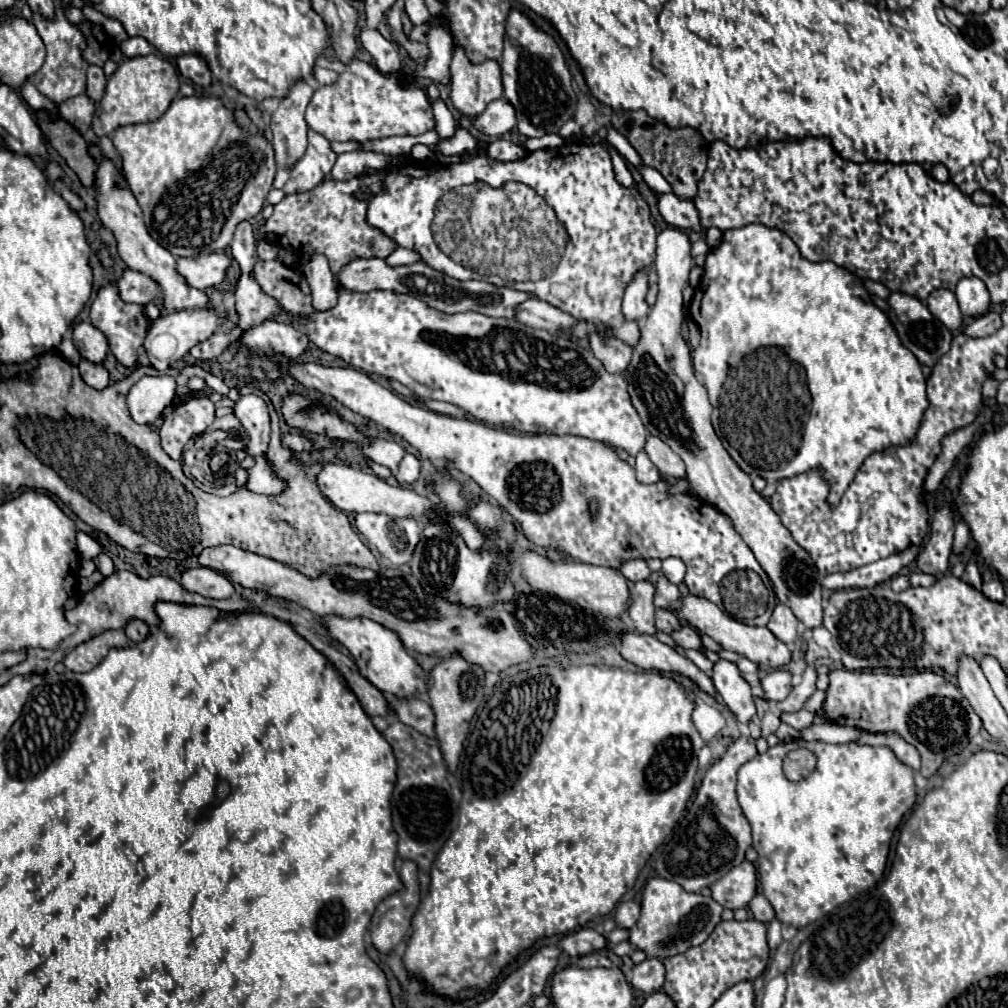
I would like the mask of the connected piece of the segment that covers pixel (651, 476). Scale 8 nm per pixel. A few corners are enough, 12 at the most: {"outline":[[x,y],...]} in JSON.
{"outline":[[645,451],[637,455],[635,471],[641,483],[657,483],[659,469]]}

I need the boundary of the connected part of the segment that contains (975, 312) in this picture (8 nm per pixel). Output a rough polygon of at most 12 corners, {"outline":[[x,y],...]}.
{"outline":[[977,277],[955,289],[963,317],[989,311],[989,291]]}

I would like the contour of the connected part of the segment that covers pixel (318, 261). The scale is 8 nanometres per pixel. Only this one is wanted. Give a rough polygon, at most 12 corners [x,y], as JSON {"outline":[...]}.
{"outline":[[325,257],[303,263],[315,311],[337,305],[337,287]]}

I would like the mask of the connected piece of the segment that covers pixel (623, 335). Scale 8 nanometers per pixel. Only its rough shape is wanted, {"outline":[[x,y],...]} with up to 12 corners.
{"outline":[[621,323],[607,329],[615,335],[629,345],[637,343],[637,323]]}

